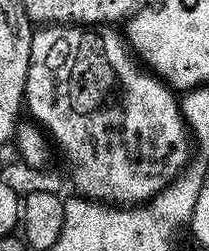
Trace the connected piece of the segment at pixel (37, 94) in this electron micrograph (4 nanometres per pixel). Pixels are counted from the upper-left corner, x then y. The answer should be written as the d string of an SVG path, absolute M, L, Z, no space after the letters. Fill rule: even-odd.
M56 24L43 26L31 33L29 46L29 74L25 82L23 99L26 111L31 111L30 119L43 129L52 141L59 143L59 152L67 163L67 176L71 179L74 191L78 195L87 197L88 200L98 200L112 206L139 206L153 199L161 192L179 173L183 172L189 164L187 155L191 152L192 137L186 121L183 120L182 111L179 109L180 97L173 91L171 85L148 70L131 51L126 39L115 33L111 26L76 26L73 24Z

